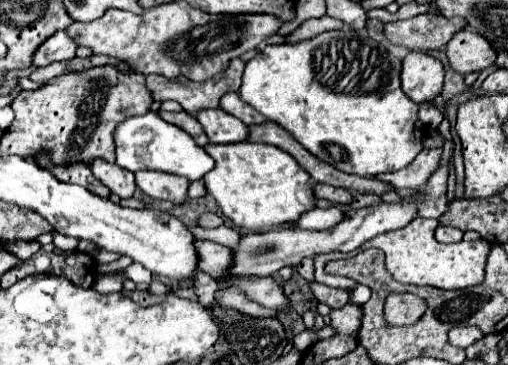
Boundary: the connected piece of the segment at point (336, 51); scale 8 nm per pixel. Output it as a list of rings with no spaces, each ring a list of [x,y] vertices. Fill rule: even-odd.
[[[334,30],[334,32],[322,32],[310,40],[300,40],[296,44],[268,44],[264,46],[252,60],[246,62],[244,74],[242,74],[242,86],[238,90],[240,98],[254,106],[262,116],[268,120],[280,124],[284,130],[288,130],[308,152],[312,152],[316,158],[328,162],[330,166],[336,166],[342,172],[358,174],[358,176],[376,176],[380,172],[396,172],[412,162],[416,154],[422,150],[422,128],[418,124],[418,104],[412,102],[402,90],[400,90],[400,58],[390,54],[382,44],[368,38],[366,32],[356,30]]]

